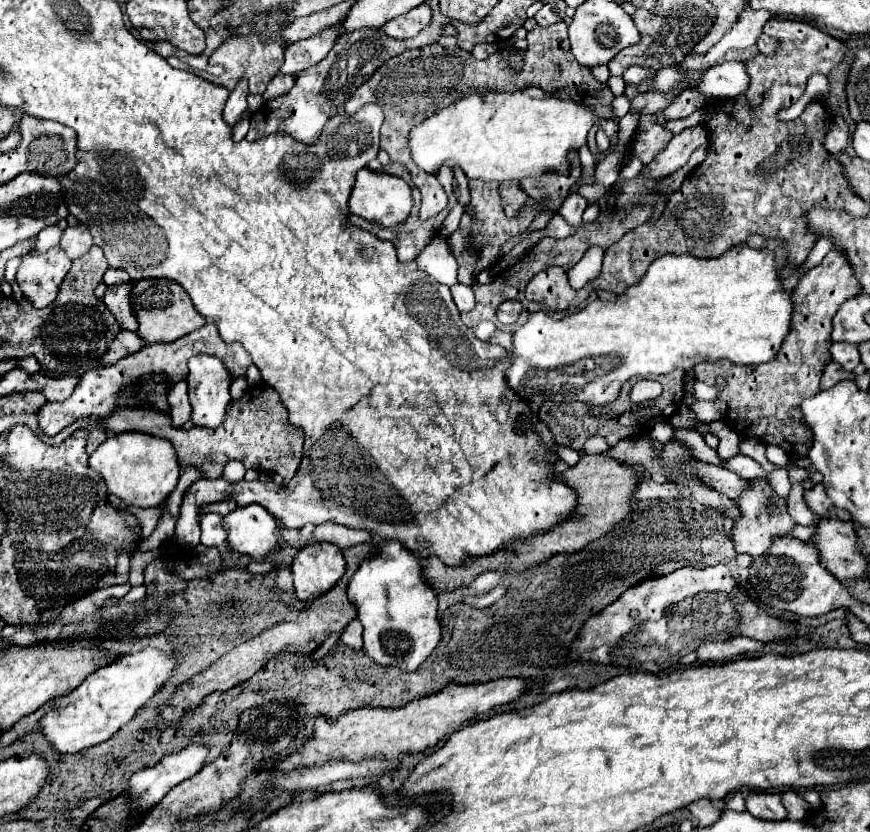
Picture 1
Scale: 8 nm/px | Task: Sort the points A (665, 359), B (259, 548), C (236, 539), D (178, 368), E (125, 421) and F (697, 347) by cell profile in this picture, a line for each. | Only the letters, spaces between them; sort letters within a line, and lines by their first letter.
A F
B C
D
E

